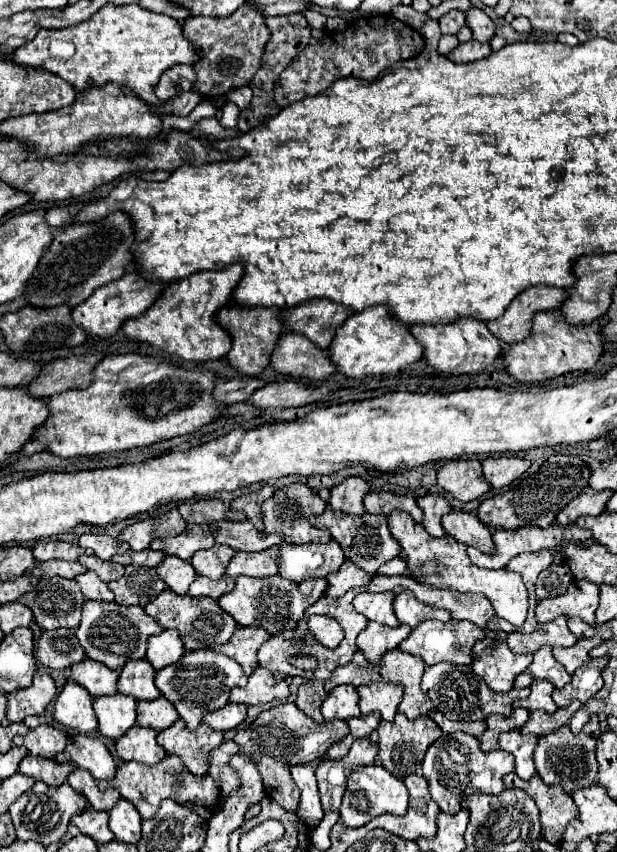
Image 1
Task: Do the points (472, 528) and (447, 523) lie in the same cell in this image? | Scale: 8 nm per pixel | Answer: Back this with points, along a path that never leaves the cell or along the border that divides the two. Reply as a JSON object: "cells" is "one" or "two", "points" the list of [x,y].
{"cells":"one","points":[[468,530]]}

